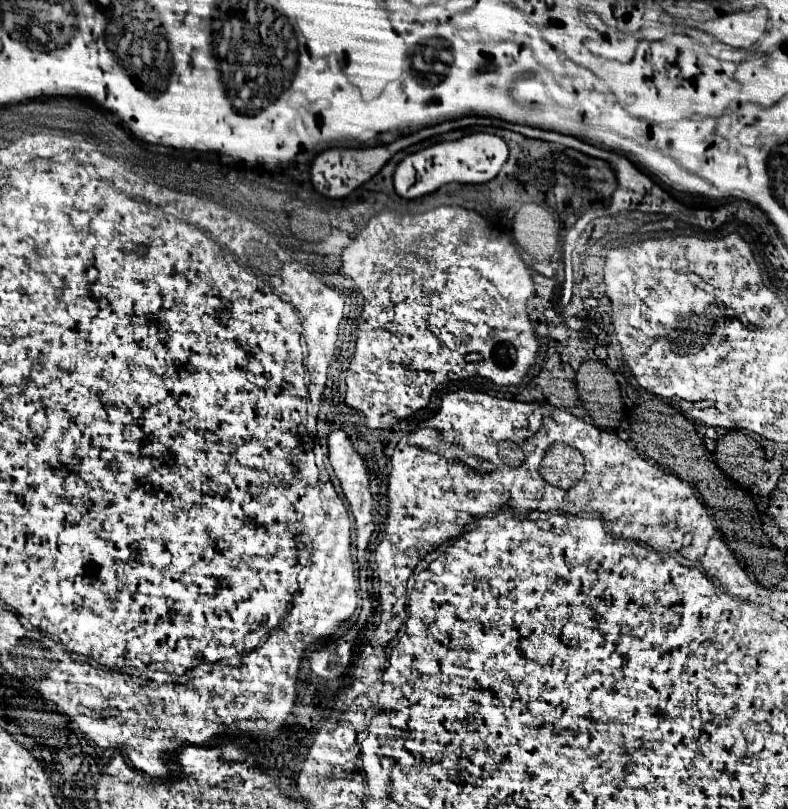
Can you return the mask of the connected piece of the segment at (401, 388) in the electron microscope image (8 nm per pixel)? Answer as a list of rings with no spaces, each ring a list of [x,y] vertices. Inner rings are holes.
[[[443,205],[443,207],[437,207],[433,211],[413,213],[413,215],[409,215],[409,213],[399,215],[395,211],[381,211],[379,215],[371,217],[369,223],[359,231],[359,235],[343,249],[341,263],[343,263],[345,275],[351,277],[355,283],[359,283],[359,291],[365,299],[363,313],[361,313],[361,319],[359,319],[359,329],[357,329],[357,347],[355,347],[353,361],[347,369],[347,379],[345,379],[345,383],[347,383],[345,403],[351,409],[365,415],[365,419],[367,419],[365,425],[369,429],[383,429],[381,419],[387,413],[393,413],[395,419],[405,419],[411,413],[415,413],[419,409],[425,409],[429,405],[431,393],[441,383],[479,375],[479,377],[485,377],[485,379],[493,381],[499,387],[518,386],[523,381],[523,377],[529,373],[529,369],[535,367],[535,359],[537,359],[537,353],[539,353],[539,335],[533,327],[533,321],[529,319],[529,313],[527,313],[527,301],[529,301],[529,297],[535,295],[535,285],[533,285],[533,279],[531,279],[531,271],[525,265],[525,261],[521,259],[519,251],[515,249],[511,235],[493,229],[479,213],[463,209],[463,207],[455,207],[455,205]],[[467,353],[479,353],[483,359],[487,357],[487,361],[475,361],[475,359],[467,357]]]

